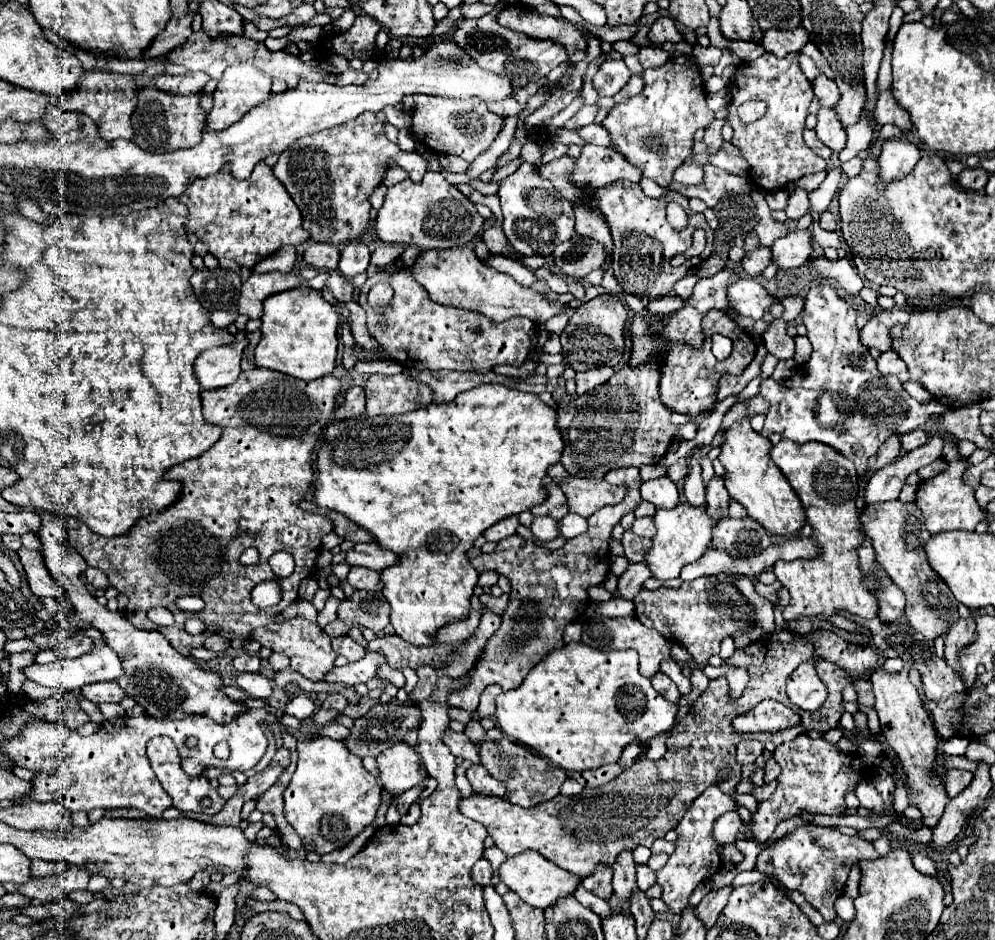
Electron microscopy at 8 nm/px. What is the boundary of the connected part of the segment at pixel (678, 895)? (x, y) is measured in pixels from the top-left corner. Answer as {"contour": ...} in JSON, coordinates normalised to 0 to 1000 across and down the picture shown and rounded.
{"contour":[[[720,834],[720,836],[712,838],[708,845],[704,845],[697,851],[695,860],[691,860],[687,870],[681,874],[681,879],[679,879],[679,887],[681,887],[679,904],[673,909],[669,921],[663,928],[659,928],[661,940],[667,945],[665,957],[675,966],[677,972],[683,972],[687,968],[693,951],[697,949],[697,945],[704,938],[714,936],[726,923],[726,913],[722,906],[724,900],[716,891],[716,879],[718,879],[720,870],[724,870],[728,864],[734,864],[734,862],[740,862],[740,851],[736,847],[730,847]]]}

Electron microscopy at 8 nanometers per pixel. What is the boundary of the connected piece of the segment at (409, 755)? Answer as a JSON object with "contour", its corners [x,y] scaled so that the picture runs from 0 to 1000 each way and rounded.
{"contour":[[[408,789],[388,796],[378,809],[382,817],[382,830],[386,838],[396,847],[424,834],[424,830],[430,828],[422,802]]]}

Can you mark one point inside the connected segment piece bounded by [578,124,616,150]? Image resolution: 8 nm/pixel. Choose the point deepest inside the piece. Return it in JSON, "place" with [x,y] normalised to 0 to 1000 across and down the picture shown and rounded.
{"place":[597,141]}

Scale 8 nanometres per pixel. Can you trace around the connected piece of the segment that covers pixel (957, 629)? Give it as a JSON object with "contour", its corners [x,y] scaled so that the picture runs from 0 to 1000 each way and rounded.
{"contour":[[[979,655],[971,657],[971,660],[963,660],[951,679],[951,689],[949,689],[949,702],[951,706],[961,715],[961,719],[965,719],[965,711],[961,711],[961,698],[965,696],[965,689],[969,689],[969,685],[977,685],[977,681],[981,681],[981,664],[979,664]]]}

